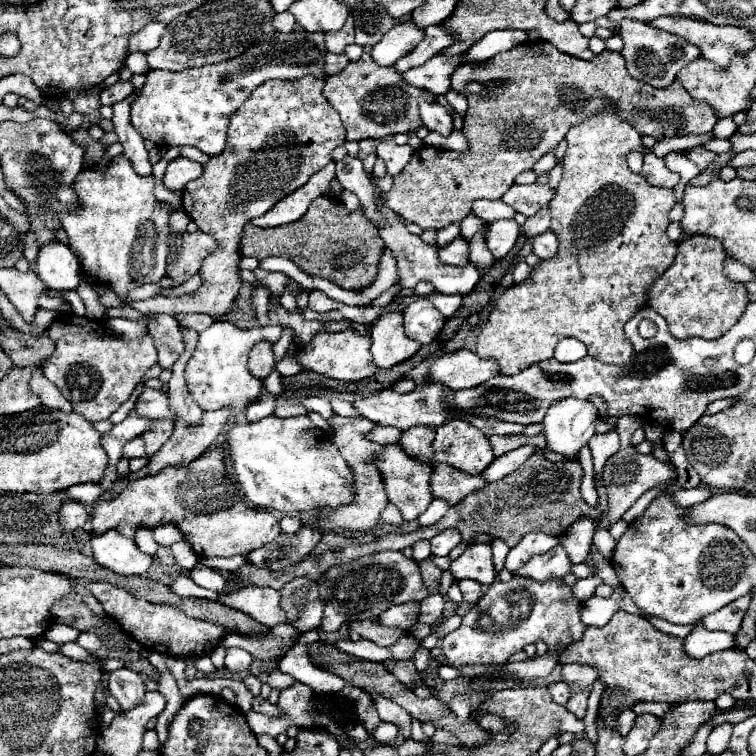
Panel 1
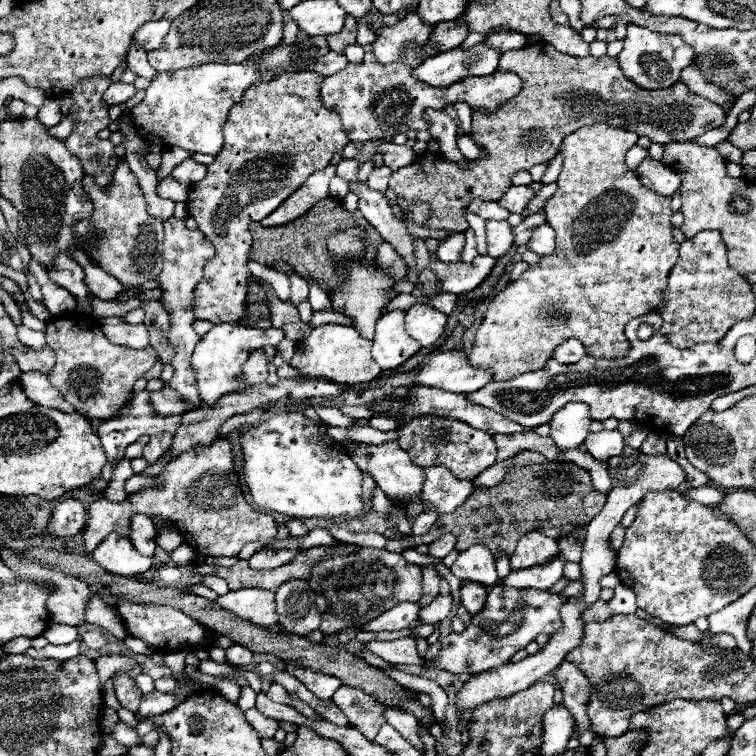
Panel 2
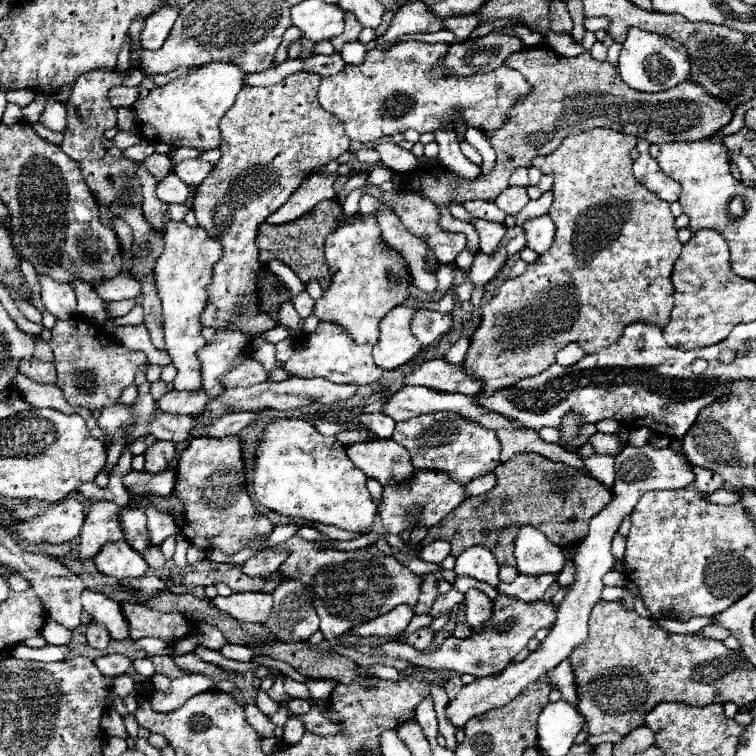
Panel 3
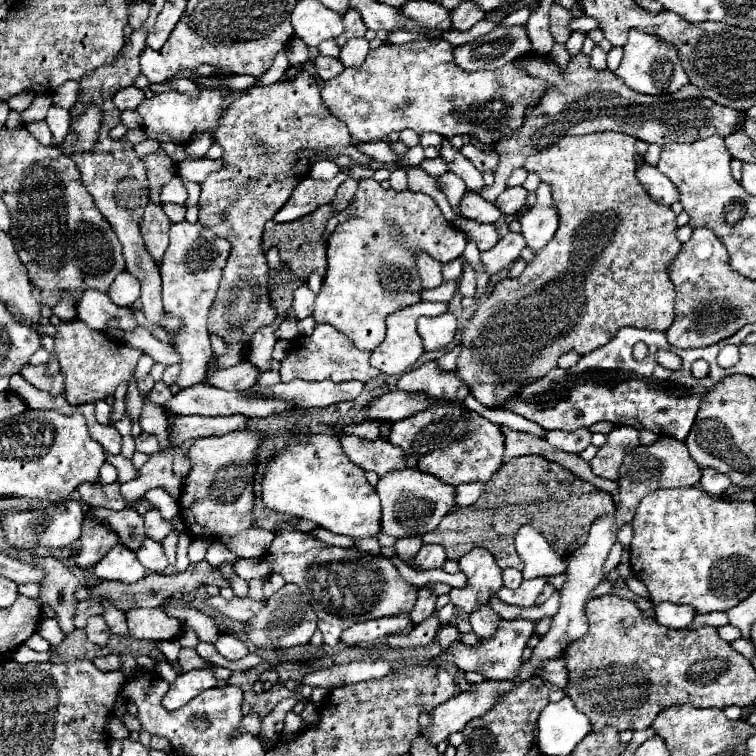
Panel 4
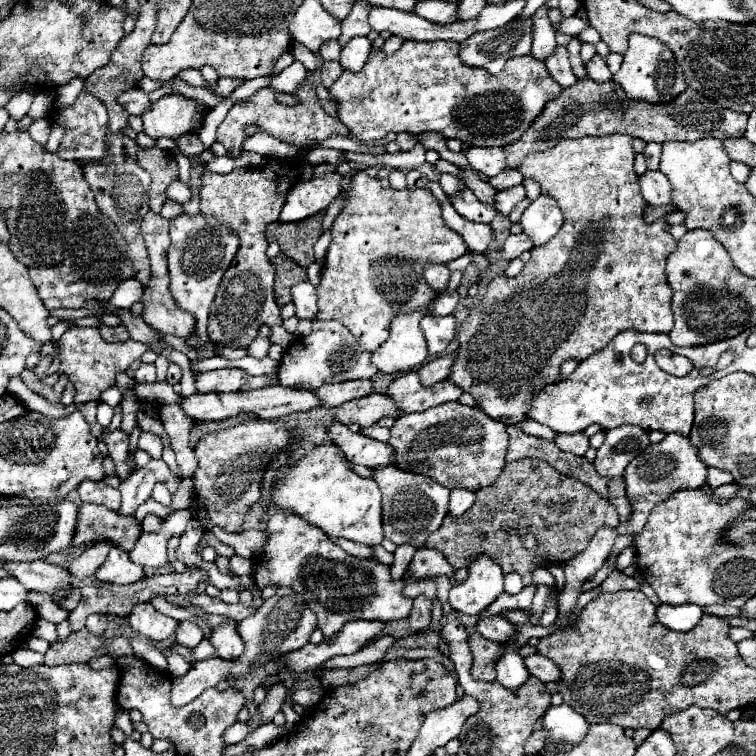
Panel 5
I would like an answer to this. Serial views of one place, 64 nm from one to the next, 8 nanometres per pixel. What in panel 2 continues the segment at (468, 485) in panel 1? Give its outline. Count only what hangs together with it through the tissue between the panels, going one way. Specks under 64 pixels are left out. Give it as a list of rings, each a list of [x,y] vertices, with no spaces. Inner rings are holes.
[[[424,468],[424,484],[420,500],[424,512],[436,510],[436,514],[454,512],[474,492],[468,480],[456,480],[448,468]]]

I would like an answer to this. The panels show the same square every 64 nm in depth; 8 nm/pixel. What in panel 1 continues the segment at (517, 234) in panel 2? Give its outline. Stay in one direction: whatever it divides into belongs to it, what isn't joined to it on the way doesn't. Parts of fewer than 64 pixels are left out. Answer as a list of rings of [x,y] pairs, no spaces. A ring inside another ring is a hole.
[[[548,206],[540,208],[540,212],[536,212],[534,216],[530,216],[522,226],[520,226],[520,236],[524,238],[532,238],[544,230],[550,228],[550,216],[548,216]]]

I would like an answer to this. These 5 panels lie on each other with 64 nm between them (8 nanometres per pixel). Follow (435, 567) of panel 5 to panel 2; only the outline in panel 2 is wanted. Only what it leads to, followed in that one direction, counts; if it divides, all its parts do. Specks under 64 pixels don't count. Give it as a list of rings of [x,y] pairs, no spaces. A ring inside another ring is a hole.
[[[440,536],[438,540],[434,540],[428,546],[428,556],[442,560],[446,554],[450,554],[454,550],[454,544],[456,544],[456,538],[454,536]]]

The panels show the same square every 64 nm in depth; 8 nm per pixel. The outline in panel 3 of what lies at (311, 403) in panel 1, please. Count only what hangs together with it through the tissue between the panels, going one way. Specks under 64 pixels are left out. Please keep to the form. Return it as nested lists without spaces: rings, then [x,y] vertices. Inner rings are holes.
[[[380,412],[361,414],[343,420],[339,419],[337,423],[341,425],[363,423],[372,429],[380,439],[391,438],[396,424],[392,418]]]

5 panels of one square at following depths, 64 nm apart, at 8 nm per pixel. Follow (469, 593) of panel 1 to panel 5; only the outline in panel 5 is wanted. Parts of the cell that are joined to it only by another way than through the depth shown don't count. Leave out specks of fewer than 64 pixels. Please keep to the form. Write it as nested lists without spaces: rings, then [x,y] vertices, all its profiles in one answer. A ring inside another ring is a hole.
[[[490,616],[484,620],[478,620],[476,630],[486,638],[486,640],[496,640],[496,642],[506,642],[514,636],[516,626],[512,622],[508,622],[502,616]]]

